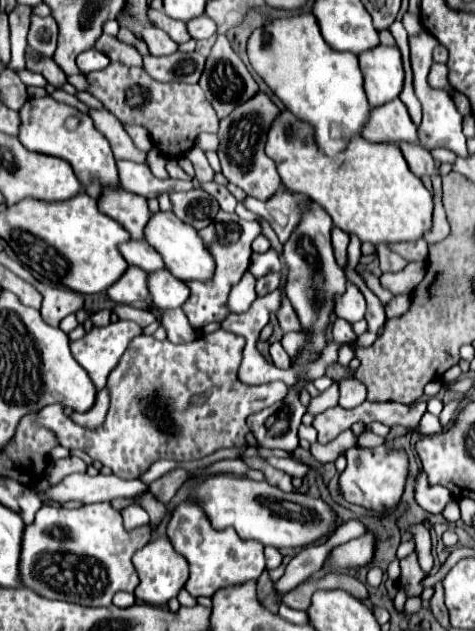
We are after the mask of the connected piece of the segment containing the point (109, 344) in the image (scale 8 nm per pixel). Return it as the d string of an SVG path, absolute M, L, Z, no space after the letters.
M117 321L105 327L93 327L83 339L71 343L75 361L87 371L97 389L107 383L109 371L119 363L131 339L141 333L141 327L133 321Z

